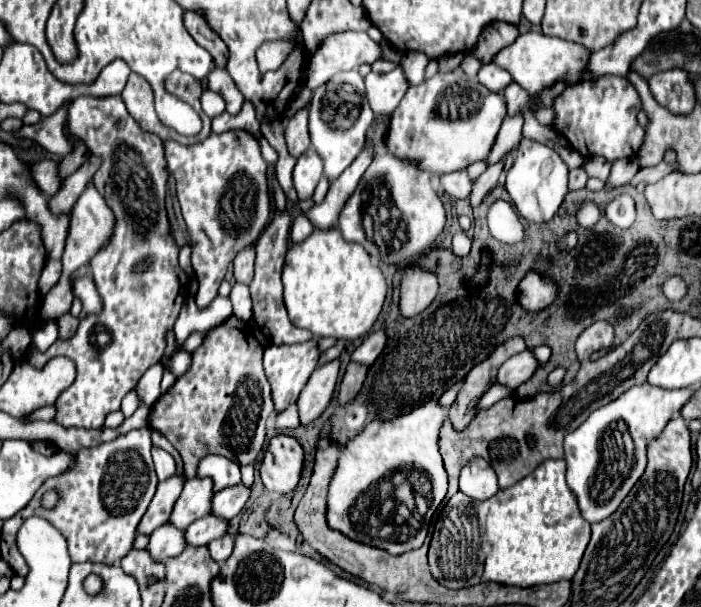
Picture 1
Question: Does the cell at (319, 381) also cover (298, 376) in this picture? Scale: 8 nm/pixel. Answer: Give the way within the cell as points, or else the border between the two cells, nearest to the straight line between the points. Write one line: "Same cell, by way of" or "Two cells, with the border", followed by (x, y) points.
Two cells, with the border (297, 403), (298, 398), (301, 396), (302, 390), (305, 389), (306, 384), (308, 383), (310, 376), (312, 375), (312, 372), (314, 372), (317, 366)

